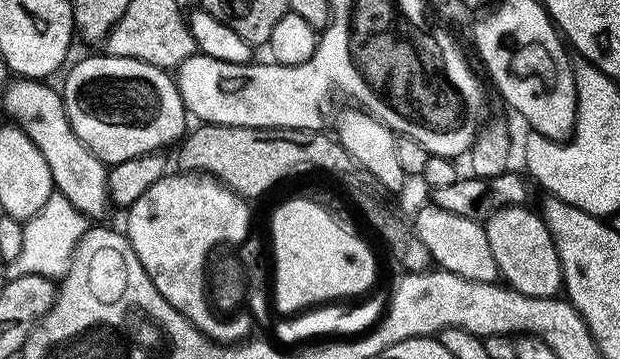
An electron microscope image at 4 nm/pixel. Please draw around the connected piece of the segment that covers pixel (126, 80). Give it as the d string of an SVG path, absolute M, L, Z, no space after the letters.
M99 54L91 60L82 60L65 73L66 89L60 95L66 104L66 114L79 140L107 166L139 160L142 156L161 153L169 144L177 145L187 135L186 104L178 89L175 77L169 71L145 64L139 60L116 58Z

